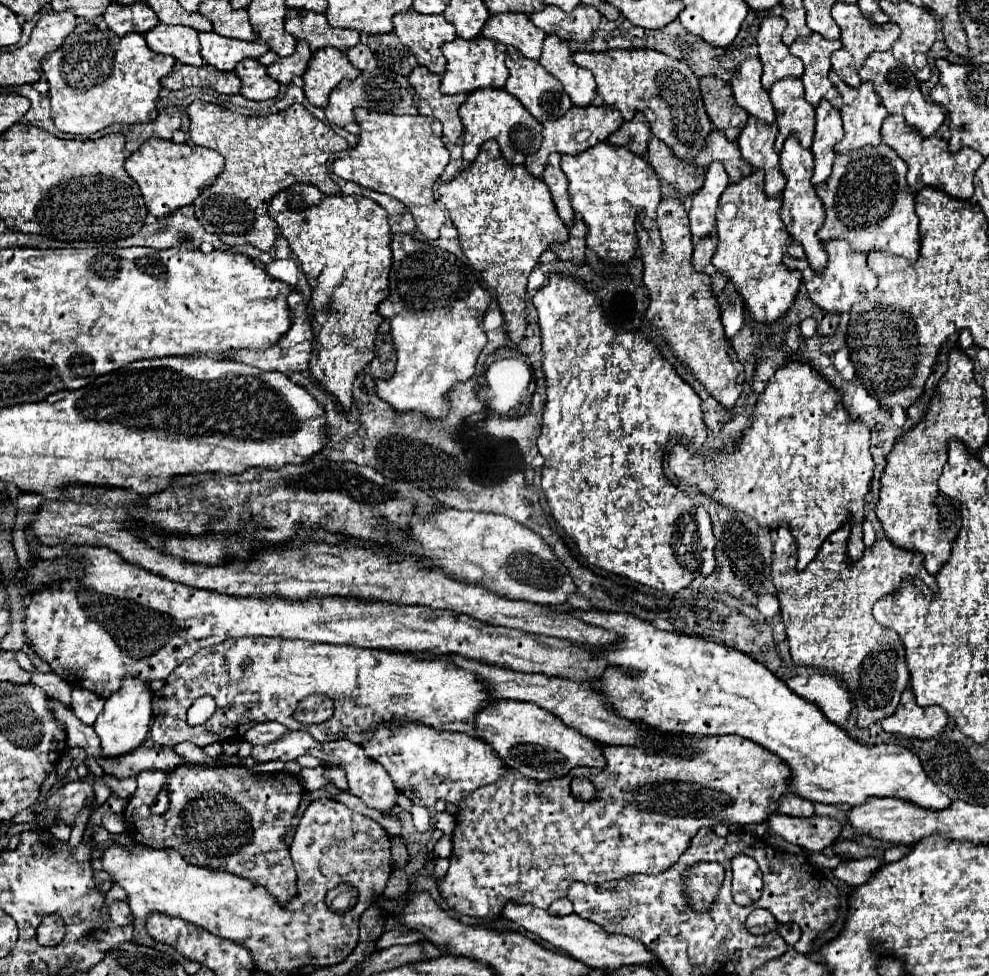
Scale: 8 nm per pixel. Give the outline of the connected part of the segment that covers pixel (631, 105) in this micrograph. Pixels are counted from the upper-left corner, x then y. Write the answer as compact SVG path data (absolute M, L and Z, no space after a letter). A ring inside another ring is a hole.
M648 48L576 52L574 60L594 74L598 94L608 106L620 110L624 120L630 120L636 112L644 112L654 136L670 146L680 160L692 160L704 148L712 122L704 110L698 78L686 62Z

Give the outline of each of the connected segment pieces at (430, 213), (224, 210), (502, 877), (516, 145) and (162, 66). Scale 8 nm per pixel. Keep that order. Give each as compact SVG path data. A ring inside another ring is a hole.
M354 108L354 118L360 126L358 146L332 164L334 174L364 188L398 198L414 216L418 230L428 240L436 240L446 214L436 204L432 186L450 160L442 142L442 124L432 116L396 116L366 108Z
M194 100L186 108L186 114L190 118L190 140L198 146L218 150L226 158L224 172L192 204L204 230L218 234L226 246L252 244L262 252L270 250L278 236L278 224L268 216L268 204L280 190L296 182L314 184L324 194L340 192L326 164L332 154L346 150L348 142L302 104L292 104L284 112L256 118Z
M684 736L682 740L690 746L690 756L670 756L670 752L646 752L626 746L602 746L608 760L604 770L576 768L568 776L550 782L538 782L524 776L516 778L516 774L510 772L496 784L472 792L456 814L450 868L446 876L438 880L440 896L446 900L448 908L482 920L498 920L508 902L548 908L554 900L564 898L574 882L590 884L618 880L628 874L660 874L668 870L680 854L686 852L692 836L704 826L760 824L766 822L770 814L778 812L780 796L784 796L790 786L790 770L776 754L770 754L740 736ZM582 776L596 786L598 796L594 802L580 802L570 792L570 782ZM608 806L616 806L616 812L608 810Z
M480 88L468 94L468 100L460 106L460 118L464 124L464 162L474 162L480 146L494 138L508 162L524 164L528 156L536 154L542 144L542 124L524 110L518 98L498 88Z
M102 18L90 20L74 28L70 36L66 36L64 44L42 58L42 72L48 80L48 96L52 106L52 120L56 128L64 134L72 136L90 136L110 124L136 124L136 122L152 122L158 116L156 100L160 92L160 78L172 72L176 60L172 56L162 56L152 52L142 34L130 32L128 36L114 34Z

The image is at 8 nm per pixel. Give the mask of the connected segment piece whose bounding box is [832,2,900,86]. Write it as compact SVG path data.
M836 2L836 6L832 8L832 18L836 20L836 24L842 30L842 38L840 38L842 48L834 56L834 68L838 70L838 74L842 76L842 80L848 86L856 86L856 84L860 84L858 70L864 64L864 60L876 50L890 50L892 44L896 42L896 36L900 36L900 28L894 22L888 22L882 26L874 24L862 16L862 12L856 4L846 4L846 2Z

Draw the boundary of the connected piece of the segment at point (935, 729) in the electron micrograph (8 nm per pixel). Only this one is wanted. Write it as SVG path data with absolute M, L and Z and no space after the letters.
M910 688L904 690L900 706L896 712L882 720L882 728L886 732L898 732L912 738L932 738L936 736L948 722L948 714L940 706L918 706L914 692Z

